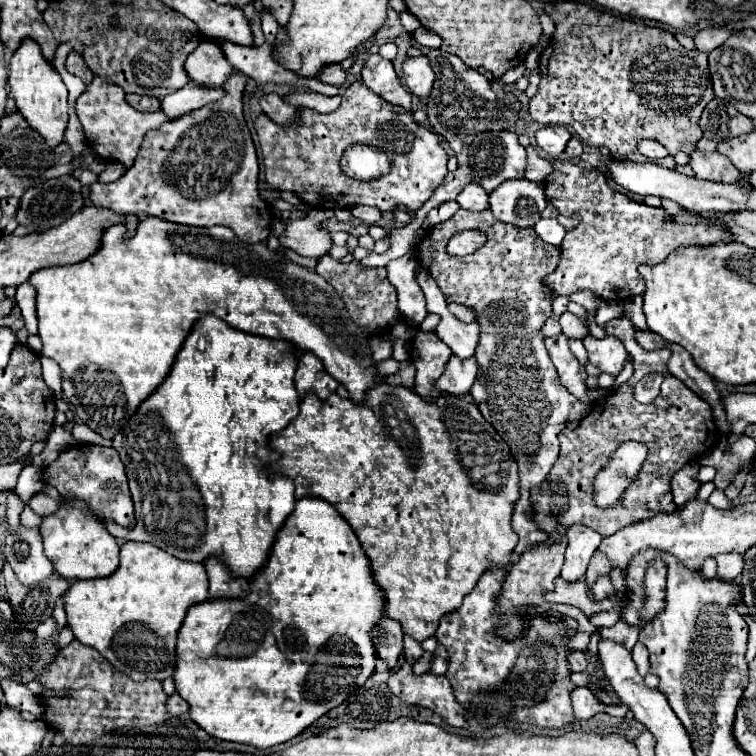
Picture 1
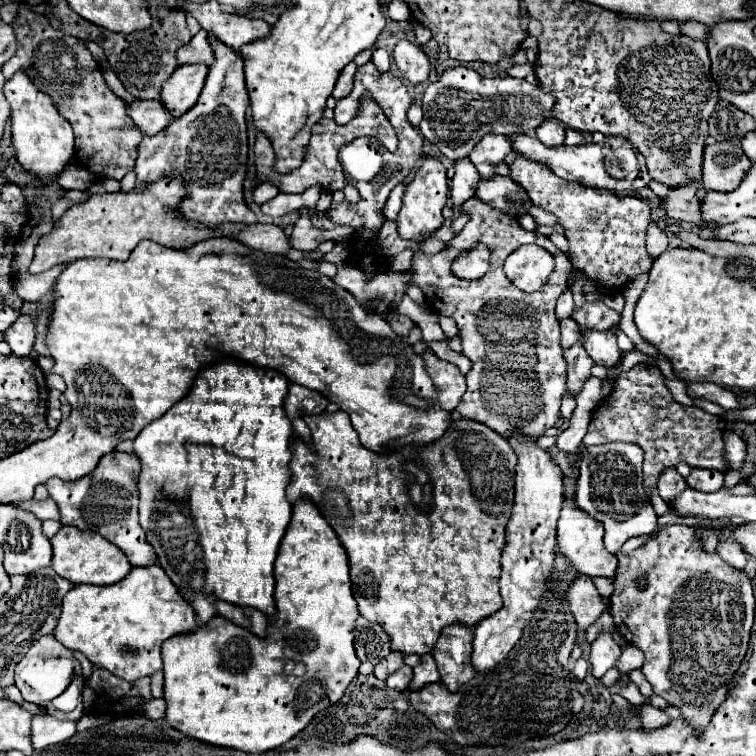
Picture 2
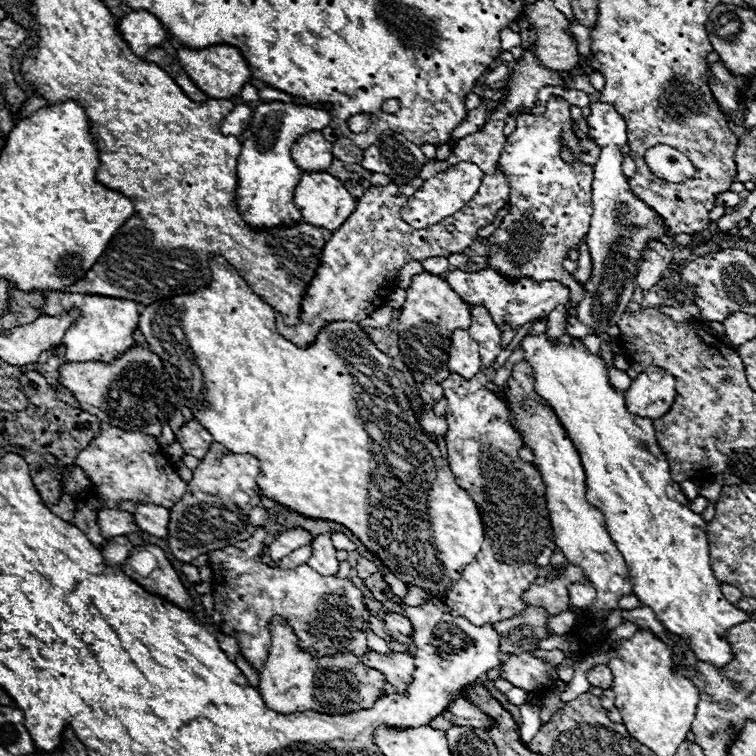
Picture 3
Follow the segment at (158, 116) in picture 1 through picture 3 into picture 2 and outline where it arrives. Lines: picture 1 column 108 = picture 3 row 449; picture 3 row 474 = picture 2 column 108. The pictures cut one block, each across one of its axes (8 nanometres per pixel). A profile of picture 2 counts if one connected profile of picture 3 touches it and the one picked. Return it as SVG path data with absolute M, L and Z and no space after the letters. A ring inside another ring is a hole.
M22 4L20 14L16 16L16 20L12 22L12 28L16 32L18 38L18 52L14 58L10 58L4 68L2 74L6 80L10 80L10 76L14 76L14 72L22 70L26 72L36 88L40 92L46 92L54 102L58 112L72 124L74 136L76 136L76 162L82 164L84 168L88 168L92 174L100 176L100 178L114 178L114 180L122 180L126 172L130 172L136 164L136 148L142 140L140 130L134 126L134 122L128 118L126 114L126 102L120 100L104 82L102 72L96 64L96 60L92 58L90 50L86 48L86 44L74 36L64 36L60 34L56 28L50 26L50 22L44 16L38 16L28 4Z

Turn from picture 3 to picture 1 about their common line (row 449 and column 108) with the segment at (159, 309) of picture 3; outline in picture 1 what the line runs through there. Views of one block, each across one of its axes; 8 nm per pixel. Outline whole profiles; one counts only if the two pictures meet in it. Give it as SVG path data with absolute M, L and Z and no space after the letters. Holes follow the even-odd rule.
M146 216L144 220L138 222L138 228L136 228L134 236L126 238L126 226L124 224L114 224L114 226L106 228L102 232L102 242L100 242L100 248L94 252L94 256L90 256L90 258L86 258L86 260L82 260L78 264L72 264L72 266L54 266L54 268L38 270L38 272L34 272L30 276L28 282L36 288L38 336L44 342L44 348L42 348L40 354L46 356L46 358L52 358L54 362L58 362L58 366L62 370L62 392L64 392L64 396L74 406L74 410L80 416L80 420L86 426L90 426L92 430L100 432L104 438L112 438L114 432L120 428L120 422L128 420L136 412L140 402L144 398L148 398L148 394L152 394L154 388L166 378L166 374L168 374L168 370L170 370L170 366L174 362L174 356L180 350L184 338L188 336L194 320L198 320L204 312L212 312L214 316L222 318L226 324L230 324L232 328L238 328L242 332L258 334L258 336L266 336L266 338L274 338L274 340L288 340L288 342L294 344L296 350L314 352L324 362L326 372L330 372L340 384L344 384L348 388L348 392L352 394L350 398L354 402L362 402L366 388L370 388L378 380L378 374L372 368L374 366L372 352L370 352L370 348L364 348L364 346L368 346L368 340L364 336L356 336L356 334L362 334L362 330L350 322L350 318L346 316L344 304L338 298L338 294L334 292L334 288L322 276L318 276L314 270L298 266L290 258L270 252L270 248L266 244L262 244L262 242L244 246L244 242L238 240L236 234L230 232L230 228L226 228L226 226L194 228L194 226L180 226L180 224L174 224L174 222L168 222L168 220L158 220L154 216Z

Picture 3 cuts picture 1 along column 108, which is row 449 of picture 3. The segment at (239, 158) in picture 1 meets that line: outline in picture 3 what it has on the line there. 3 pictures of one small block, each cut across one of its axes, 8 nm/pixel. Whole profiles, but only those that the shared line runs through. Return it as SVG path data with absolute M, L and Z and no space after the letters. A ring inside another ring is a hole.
M188 420L178 432L176 432L176 440L182 444L184 454L190 454L198 460L202 460L208 452L208 448L212 446L212 436L196 422L196 420Z

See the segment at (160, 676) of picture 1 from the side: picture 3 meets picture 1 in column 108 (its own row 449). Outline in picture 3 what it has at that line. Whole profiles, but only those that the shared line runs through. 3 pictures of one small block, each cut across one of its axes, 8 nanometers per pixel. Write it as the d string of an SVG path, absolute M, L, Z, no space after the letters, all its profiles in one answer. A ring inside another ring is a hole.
M546 334L524 336L520 348L524 352L524 360L534 370L534 392L548 402L574 448L578 450L578 456L582 458L586 472L586 498L604 514L606 528L630 570L634 596L638 596L644 606L650 606L656 612L656 618L666 626L668 632L680 638L690 638L690 650L696 652L698 660L722 668L734 658L734 654L730 644L720 638L720 634L750 618L746 612L730 604L720 592L720 582L716 580L710 566L706 538L708 524L700 514L692 512L688 506L676 502L668 494L668 488L674 492L682 490L672 480L670 464L664 458L660 444L656 444L654 420L628 412L624 394L614 390L610 384L606 362L600 354L590 354L580 338L564 334L556 344L552 344Z

